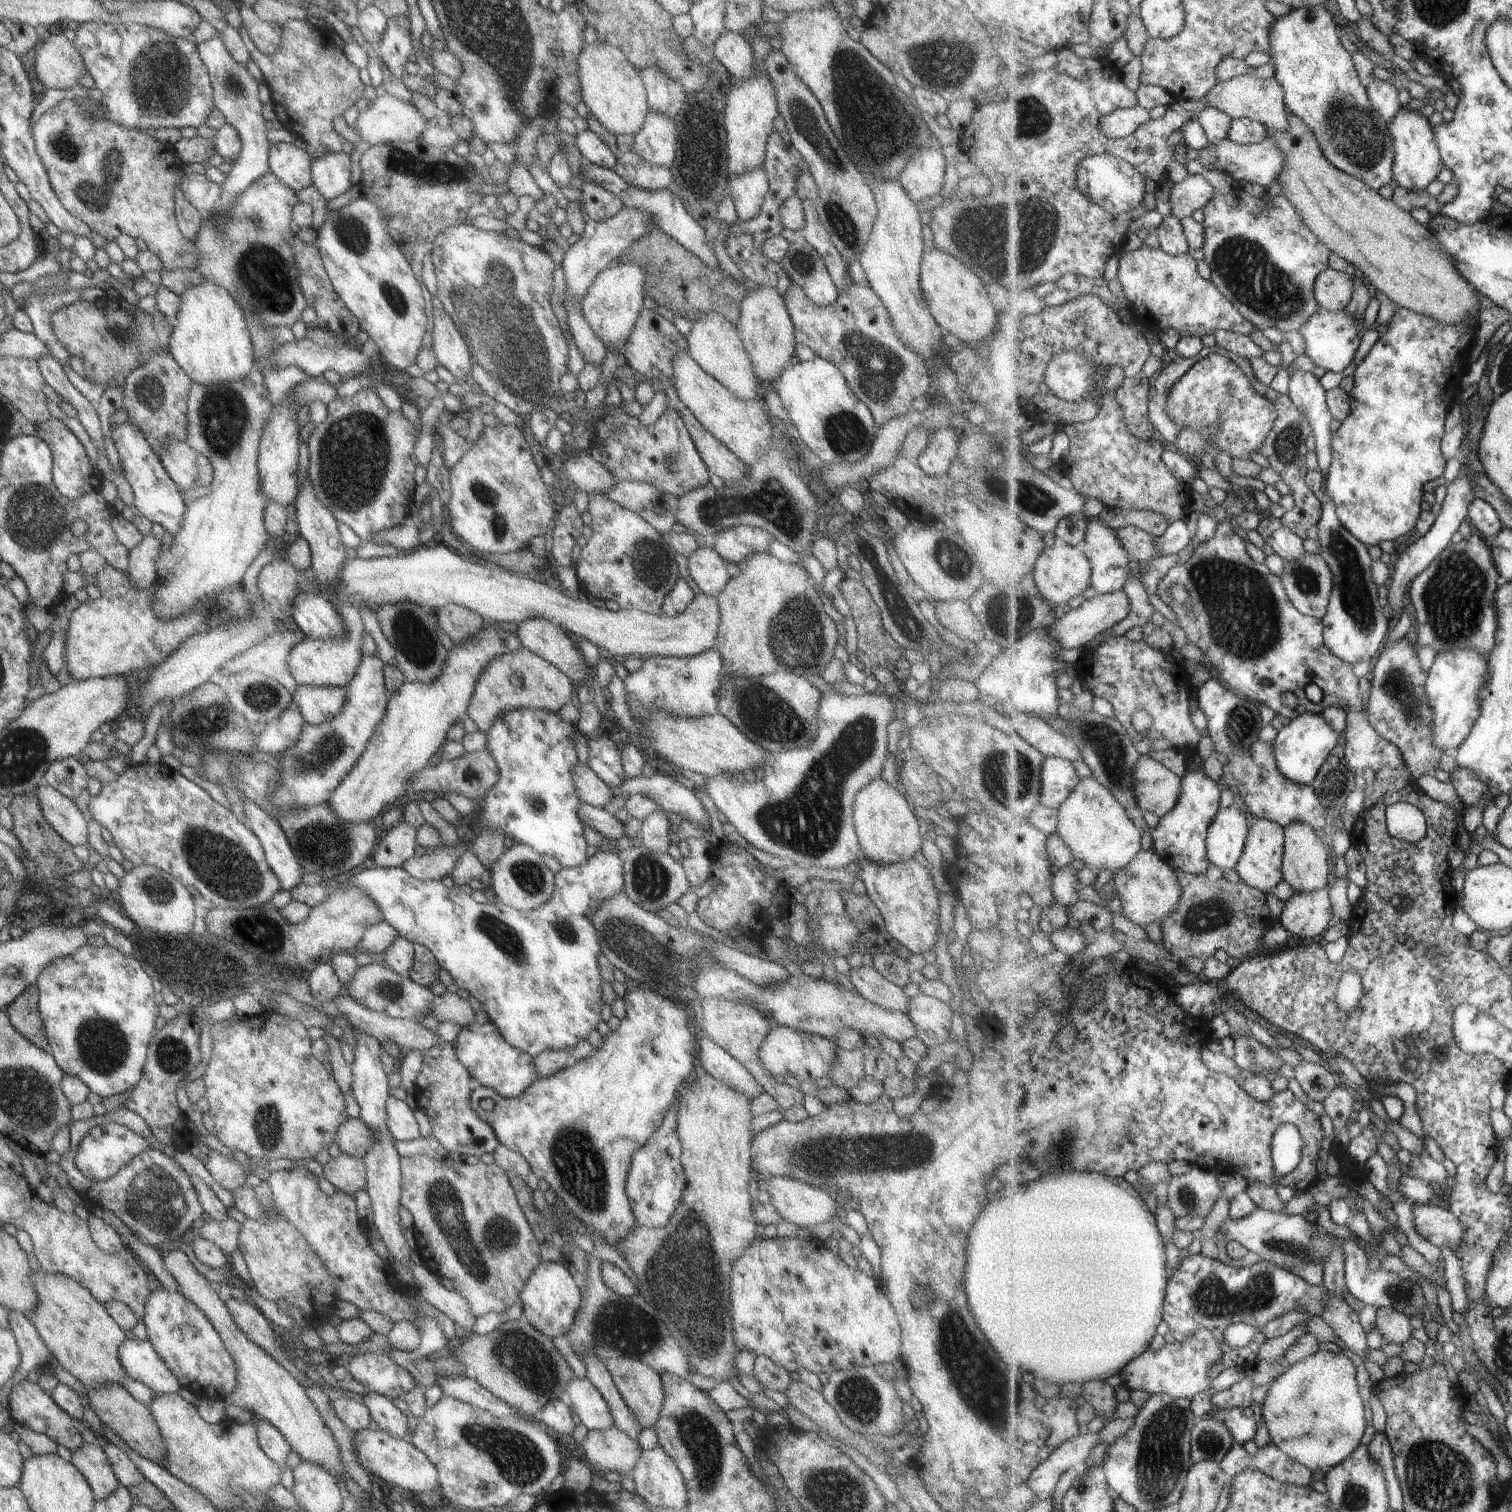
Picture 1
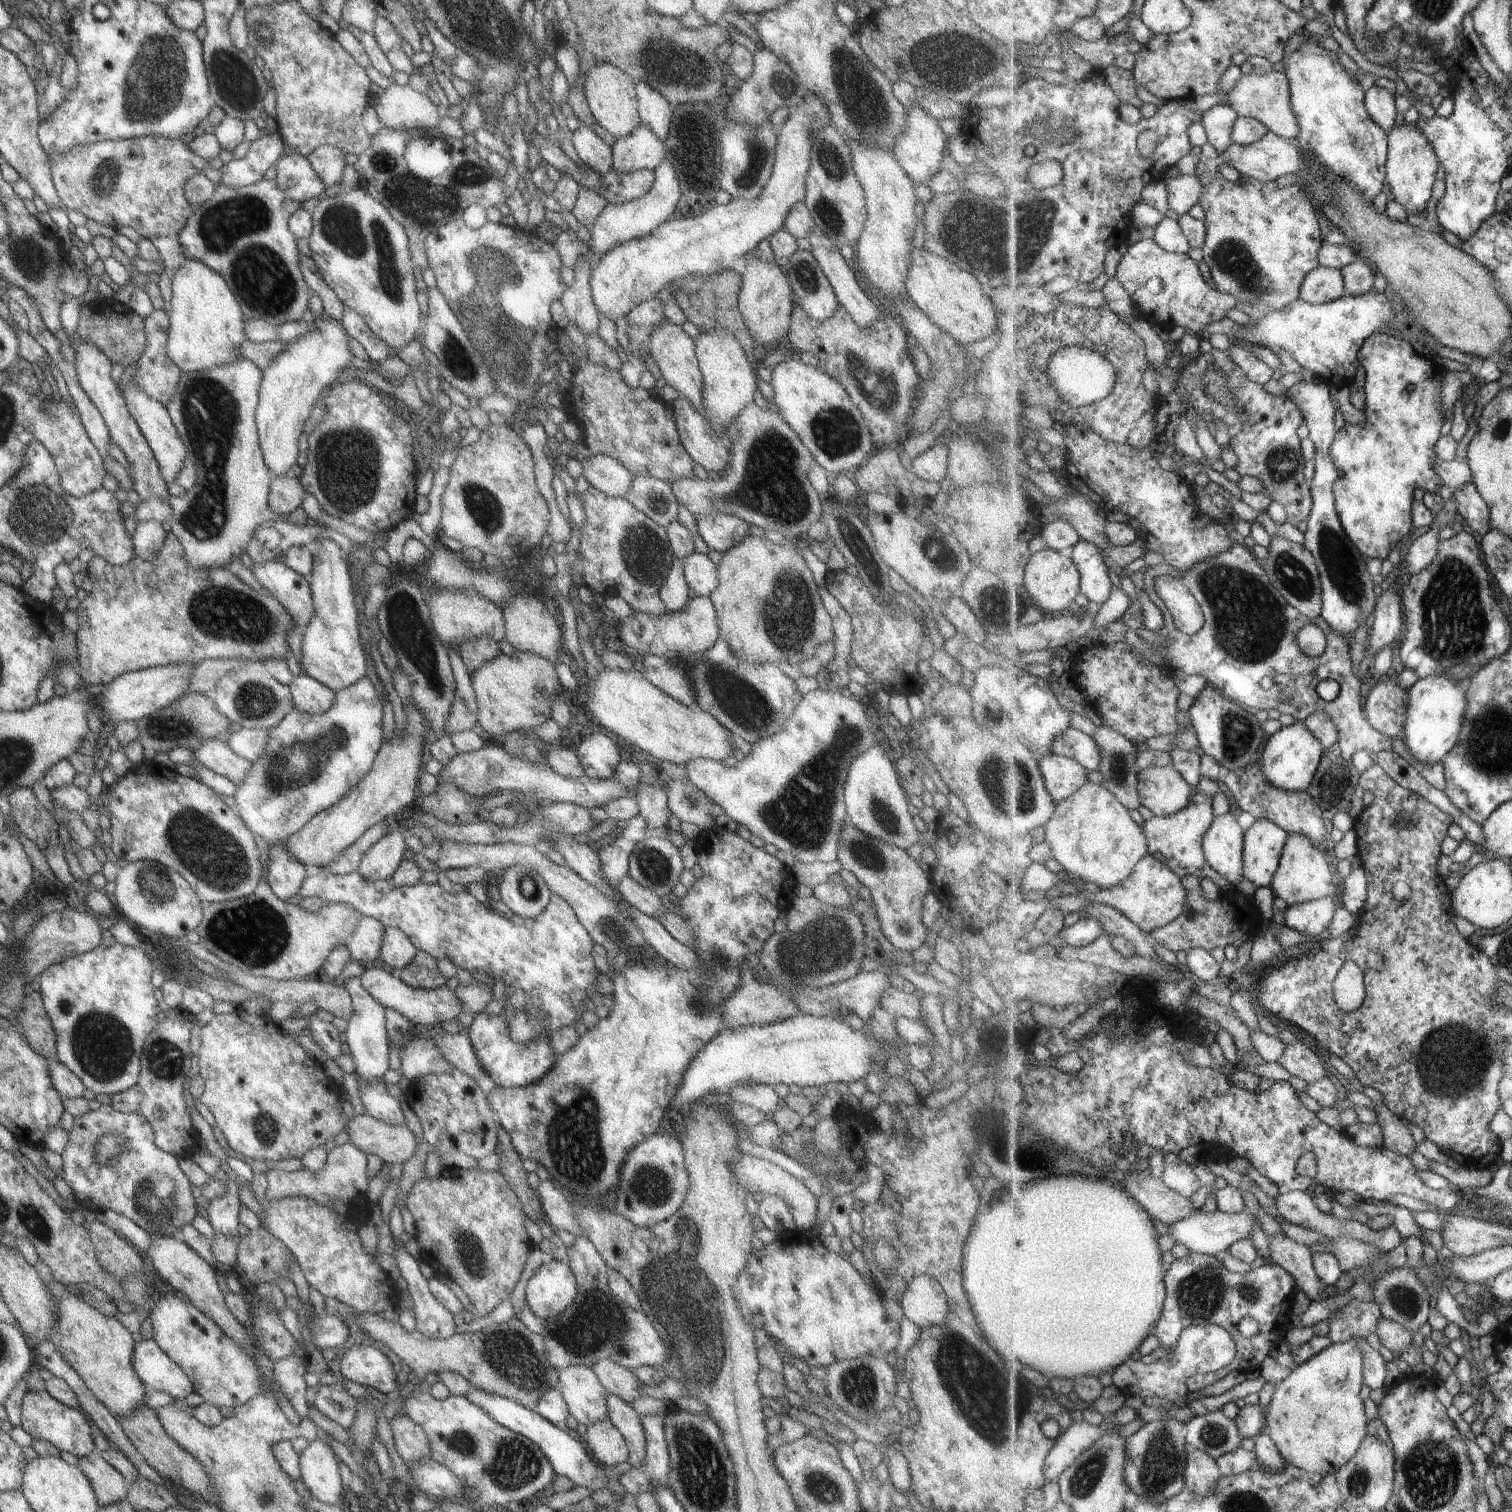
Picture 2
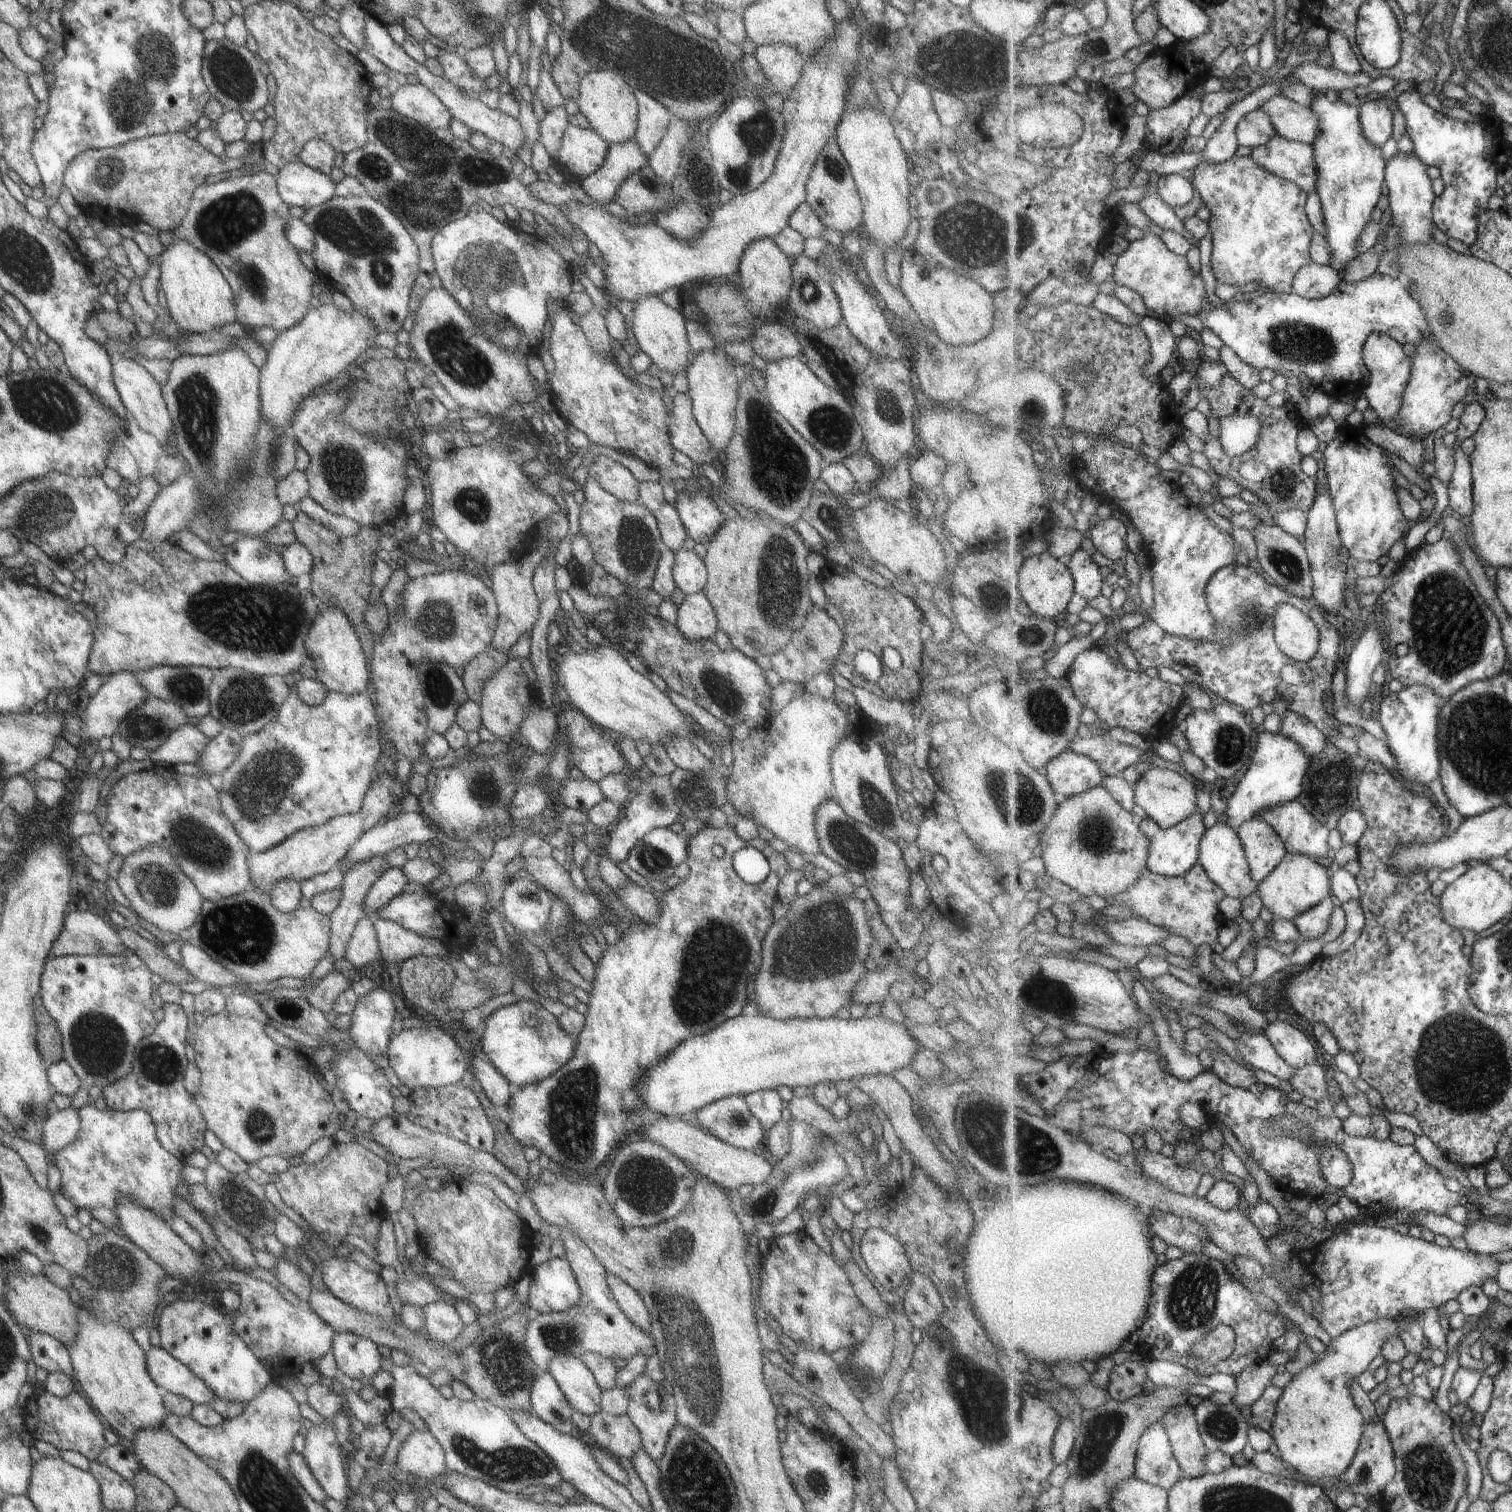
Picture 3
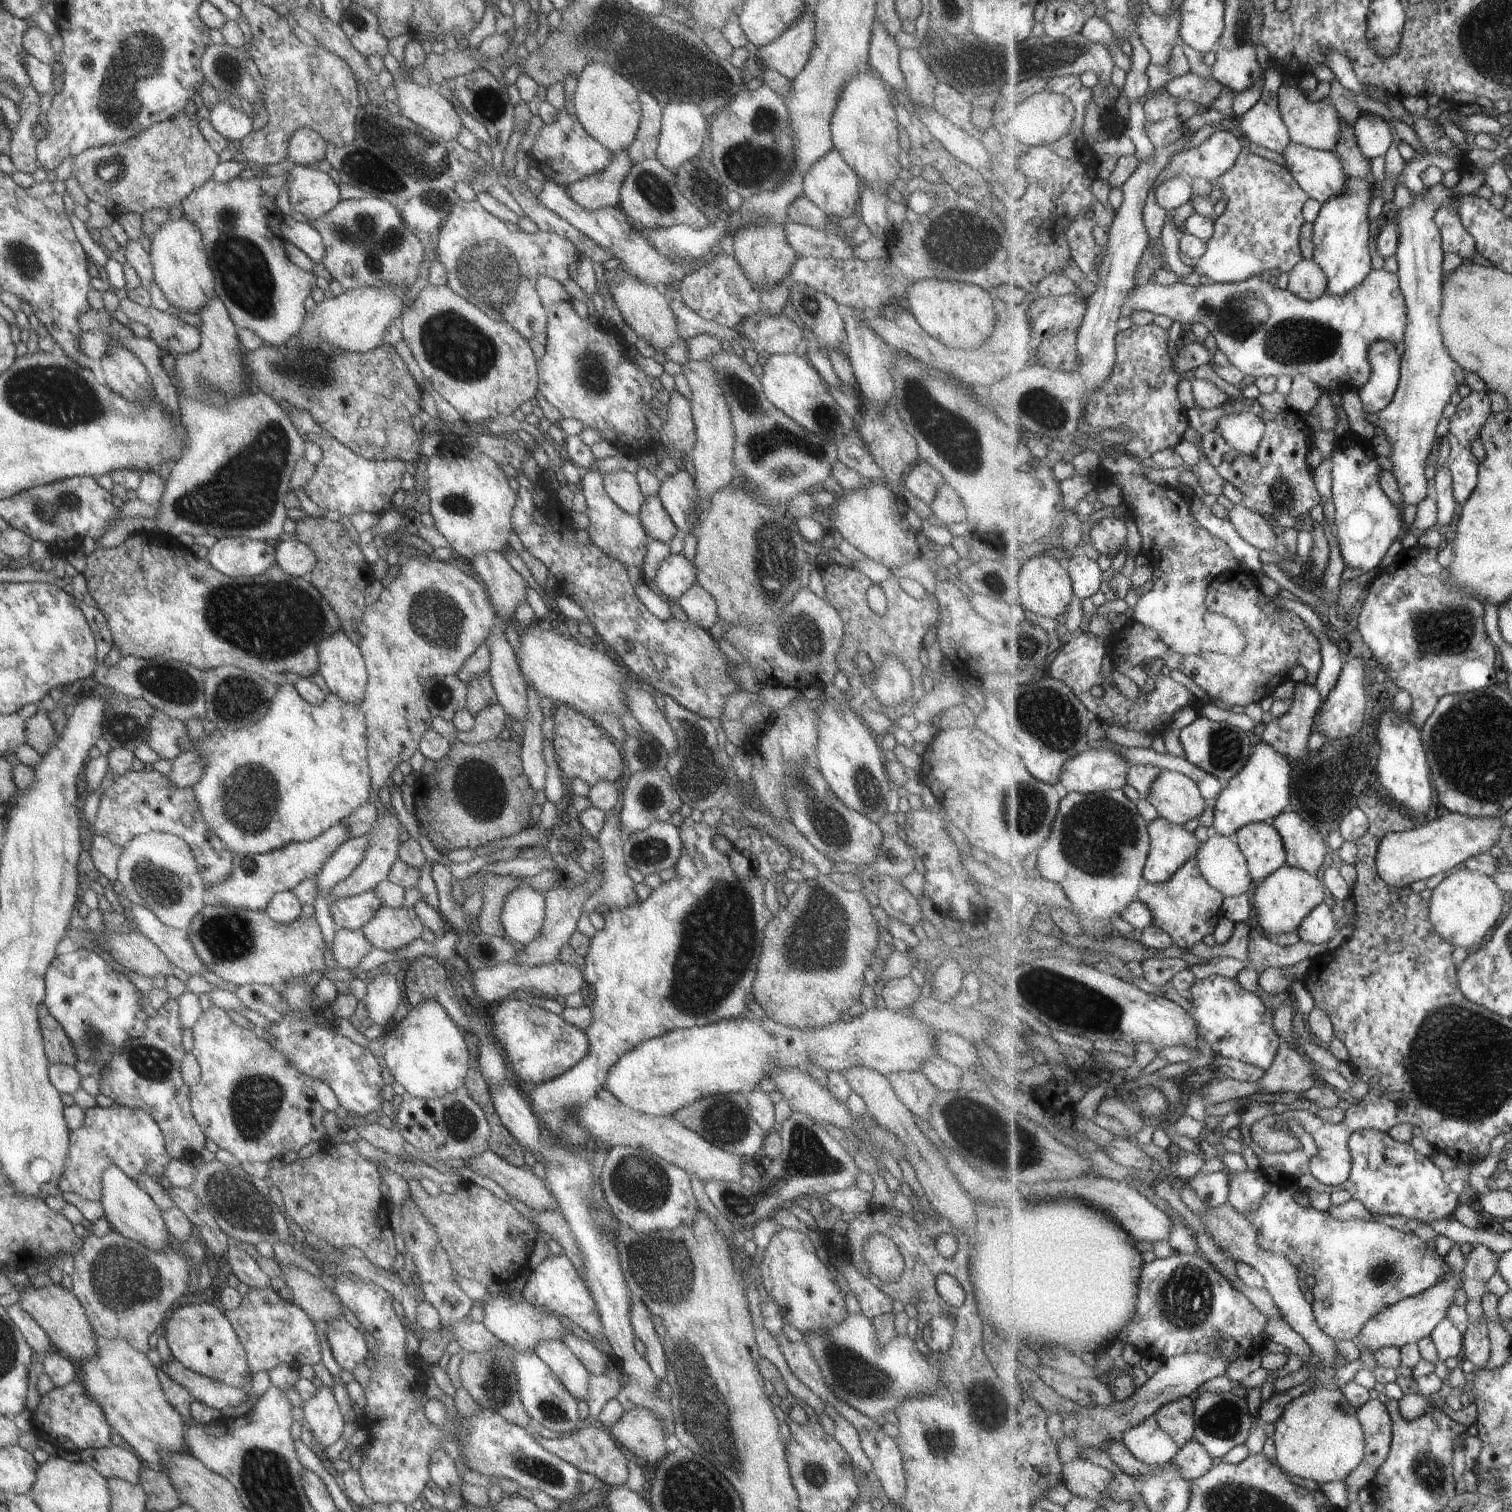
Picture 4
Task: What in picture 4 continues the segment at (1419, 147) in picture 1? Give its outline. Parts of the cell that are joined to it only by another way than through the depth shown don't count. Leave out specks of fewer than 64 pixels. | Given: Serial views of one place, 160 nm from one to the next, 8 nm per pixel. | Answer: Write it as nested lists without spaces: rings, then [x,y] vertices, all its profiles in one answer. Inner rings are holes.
[[[1473,167],[1468,173],[1461,175],[1461,182],[1455,188],[1447,188],[1445,185],[1437,185],[1427,188],[1428,191],[1414,196],[1413,202],[1405,208],[1398,209],[1396,223],[1398,226],[1398,249],[1395,254],[1399,264],[1398,276],[1400,285],[1408,304],[1408,330],[1404,338],[1405,351],[1402,355],[1401,380],[1395,398],[1383,410],[1368,415],[1367,420],[1376,427],[1379,426],[1390,442],[1393,451],[1390,456],[1392,461],[1392,473],[1397,477],[1400,489],[1405,495],[1406,505],[1418,506],[1427,498],[1429,492],[1429,480],[1425,476],[1427,458],[1435,446],[1437,434],[1435,428],[1443,420],[1444,410],[1451,402],[1451,396],[1459,390],[1459,386],[1465,383],[1465,369],[1448,353],[1444,343],[1443,332],[1440,327],[1440,312],[1444,294],[1443,252],[1442,234],[1436,223],[1436,212],[1452,198],[1453,194],[1476,194],[1478,187],[1485,184],[1485,176],[1477,168]]]

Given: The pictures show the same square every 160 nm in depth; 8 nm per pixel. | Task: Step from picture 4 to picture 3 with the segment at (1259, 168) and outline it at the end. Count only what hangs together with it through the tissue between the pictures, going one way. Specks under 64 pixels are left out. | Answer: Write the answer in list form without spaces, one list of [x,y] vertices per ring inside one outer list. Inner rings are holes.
[[[1250,155],[1235,156],[1223,164],[1200,162],[1194,169],[1192,184],[1201,192],[1205,207],[1210,211],[1208,222],[1213,244],[1210,263],[1216,281],[1243,289],[1260,284],[1278,294],[1293,293],[1297,272],[1312,262],[1310,251],[1314,229],[1305,212],[1309,194],[1297,184],[1280,178],[1273,170],[1269,172],[1269,168],[1257,164],[1257,160]]]

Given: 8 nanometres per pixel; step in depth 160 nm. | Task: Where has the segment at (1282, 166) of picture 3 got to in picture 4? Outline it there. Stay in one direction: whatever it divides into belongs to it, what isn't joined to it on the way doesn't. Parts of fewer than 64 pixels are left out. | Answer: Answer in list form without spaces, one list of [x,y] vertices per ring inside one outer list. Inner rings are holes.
[[[1291,143],[1283,152],[1285,166],[1311,199],[1324,203],[1348,188],[1344,162],[1333,151]]]

